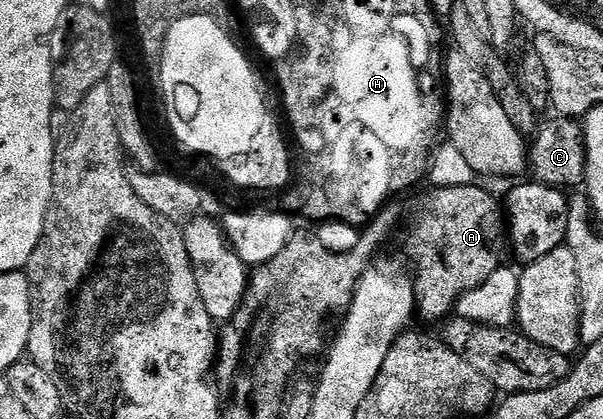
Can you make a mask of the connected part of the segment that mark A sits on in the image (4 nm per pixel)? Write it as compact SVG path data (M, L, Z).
M473 182L466 186L454 186L453 188L438 188L429 191L429 196L425 198L424 205L420 208L420 213L416 216L416 221L412 224L412 236L416 239L416 268L414 264L414 283L416 286L416 309L419 319L420 316L424 320L443 321L445 318L453 315L456 303L462 298L462 294L466 294L470 290L474 290L478 286L482 286L482 282L486 282L486 278L490 278L490 274L494 274L494 270L498 270L502 266L500 255L503 254L504 248L506 252L506 216L502 211L502 204L495 200L490 193L484 188L479 188L479 183Z

